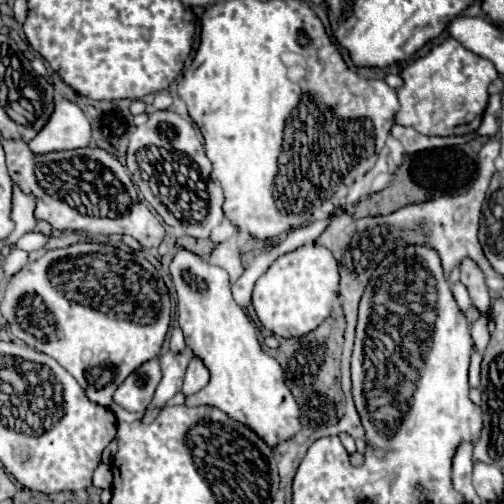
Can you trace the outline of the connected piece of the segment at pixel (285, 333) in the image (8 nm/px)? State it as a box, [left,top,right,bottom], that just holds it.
[253,244,339,338]

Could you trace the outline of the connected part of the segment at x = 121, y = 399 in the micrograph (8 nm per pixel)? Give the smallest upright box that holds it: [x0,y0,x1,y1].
[113,358,161,412]

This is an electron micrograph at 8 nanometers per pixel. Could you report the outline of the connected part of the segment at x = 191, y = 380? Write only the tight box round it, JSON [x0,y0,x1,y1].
[183,356,209,396]

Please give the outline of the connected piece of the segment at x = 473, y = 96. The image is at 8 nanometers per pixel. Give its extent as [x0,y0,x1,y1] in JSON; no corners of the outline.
[395,38,499,136]

